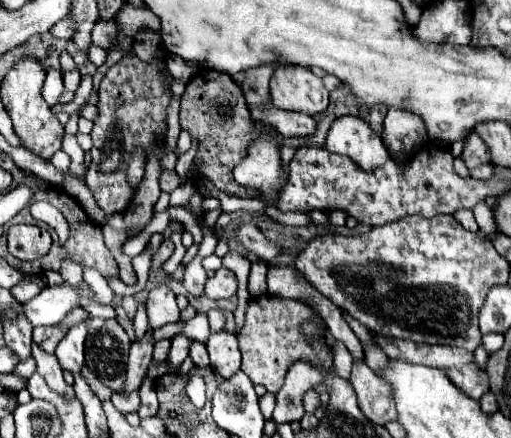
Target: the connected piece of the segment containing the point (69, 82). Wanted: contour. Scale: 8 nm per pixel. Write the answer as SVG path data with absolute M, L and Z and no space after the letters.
M61 71L61 75L63 75L65 91L75 93L77 87L79 87L79 83L81 83L81 75L79 75L79 71Z

